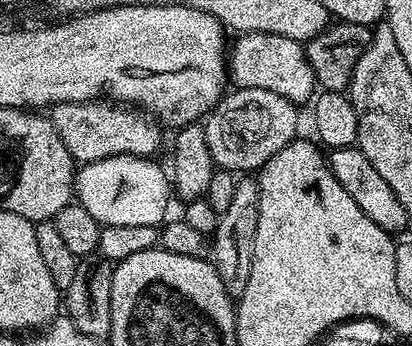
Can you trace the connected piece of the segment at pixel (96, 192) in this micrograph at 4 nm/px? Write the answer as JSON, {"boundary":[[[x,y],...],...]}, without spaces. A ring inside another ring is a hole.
{"boundary":[[[111,156],[80,164],[76,173],[75,199],[86,206],[90,218],[102,226],[150,226],[165,223],[170,196],[170,176],[147,156]]]}

